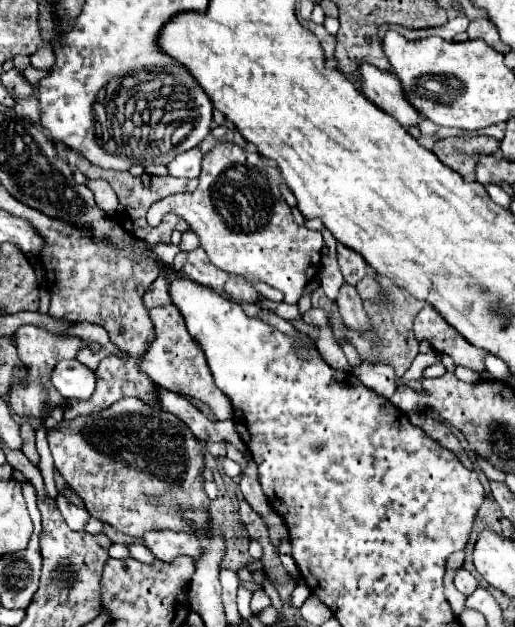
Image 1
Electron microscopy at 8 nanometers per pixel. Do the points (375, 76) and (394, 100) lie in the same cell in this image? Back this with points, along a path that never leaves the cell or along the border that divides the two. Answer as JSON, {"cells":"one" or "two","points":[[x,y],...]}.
{"cells":"one","points":[[392,101]]}

